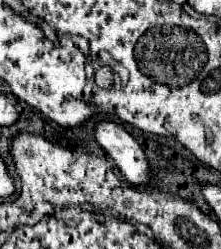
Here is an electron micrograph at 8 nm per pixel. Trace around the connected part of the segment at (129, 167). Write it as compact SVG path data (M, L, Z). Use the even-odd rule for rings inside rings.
M102 120L94 126L94 138L114 160L122 176L132 184L142 184L150 176L150 164L142 146L116 122Z

